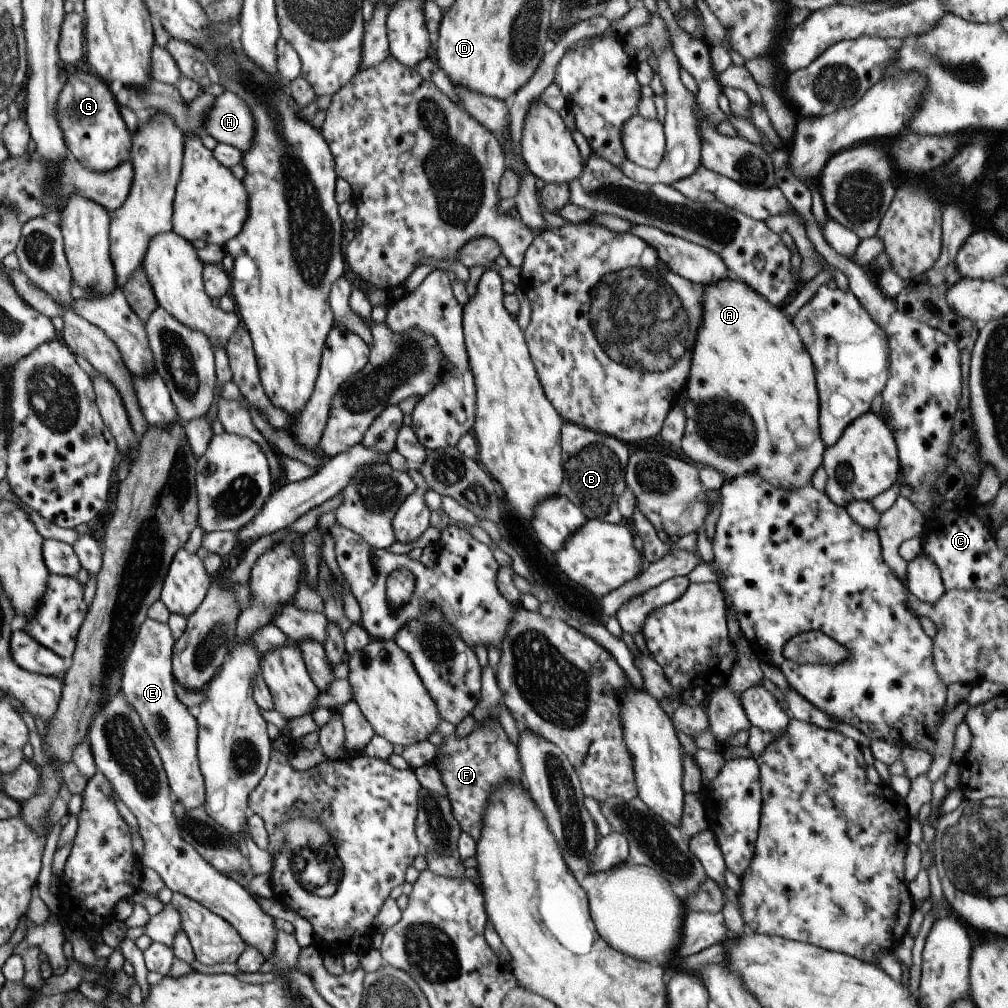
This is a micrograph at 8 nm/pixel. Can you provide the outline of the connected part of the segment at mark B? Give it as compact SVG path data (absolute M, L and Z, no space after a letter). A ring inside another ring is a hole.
M564 422L560 428L560 457L563 478L559 483L558 494L570 500L586 519L613 524L625 522L617 511L616 502L625 488L624 470L629 458L626 443L583 426Z

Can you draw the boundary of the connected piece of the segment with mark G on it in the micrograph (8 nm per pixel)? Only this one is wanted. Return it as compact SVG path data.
M74 72L64 76L64 83L56 100L57 118L68 153L85 168L105 172L129 160L131 134L125 127L116 100L105 82L89 72Z

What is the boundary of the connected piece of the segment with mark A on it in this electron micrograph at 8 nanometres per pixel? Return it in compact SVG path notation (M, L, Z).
M729 277L703 286L700 305L699 334L691 352L681 406L686 416L681 450L689 460L714 468L727 479L757 473L776 489L809 485L811 475L822 464L826 446L818 429L813 363L789 317L743 281Z

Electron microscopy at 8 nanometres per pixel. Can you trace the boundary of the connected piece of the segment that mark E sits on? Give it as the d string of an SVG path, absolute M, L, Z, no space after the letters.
M147 616L140 624L132 649L124 660L122 677L120 678L120 694L126 700L126 703L137 713L145 732L158 752L173 798L179 801L187 810L203 804L204 780L200 773L196 755L198 735L196 720L191 716L188 708L177 699L173 689L174 676L170 665L173 643L174 640L171 637L167 623L161 622L161 620L157 620L157 618L152 616Z

